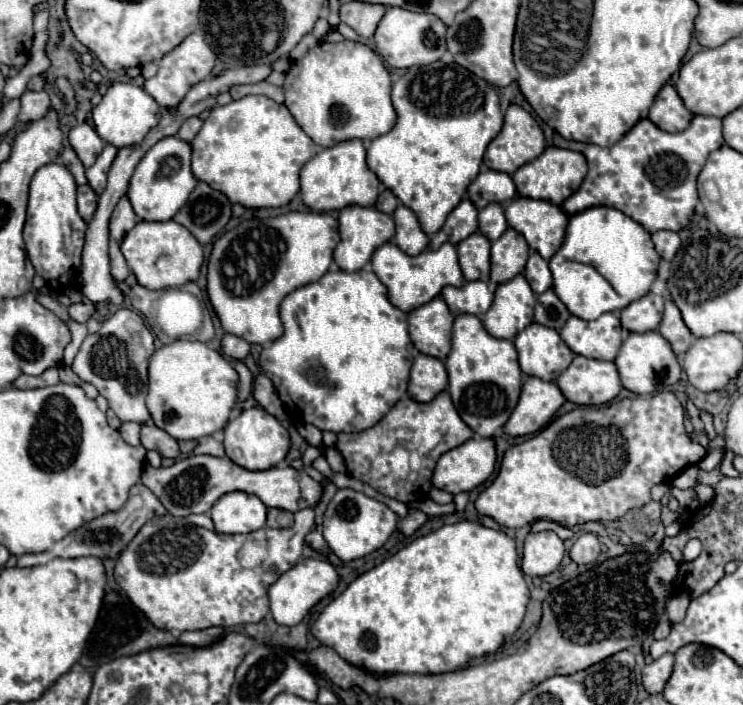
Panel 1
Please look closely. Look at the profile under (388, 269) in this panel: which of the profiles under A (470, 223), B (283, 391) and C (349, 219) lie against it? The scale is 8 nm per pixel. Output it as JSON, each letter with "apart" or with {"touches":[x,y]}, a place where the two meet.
{"A":{"touches":[441,245]},"B":{"touches":[386,291]},"C":{"touches":[377,248]}}

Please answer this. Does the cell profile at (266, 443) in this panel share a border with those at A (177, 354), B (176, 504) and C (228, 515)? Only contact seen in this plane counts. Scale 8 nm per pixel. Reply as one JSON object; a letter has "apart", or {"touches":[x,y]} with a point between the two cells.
{"A":{"touches":[226,423]},"B":{"touches":[251,469]},"C":"apart"}

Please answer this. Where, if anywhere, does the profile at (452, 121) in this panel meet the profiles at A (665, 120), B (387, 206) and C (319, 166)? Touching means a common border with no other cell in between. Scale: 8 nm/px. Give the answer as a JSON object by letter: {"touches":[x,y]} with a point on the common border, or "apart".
{"A":"apart","B":{"touches":[392,192]},"C":{"touches":[369,167]}}

